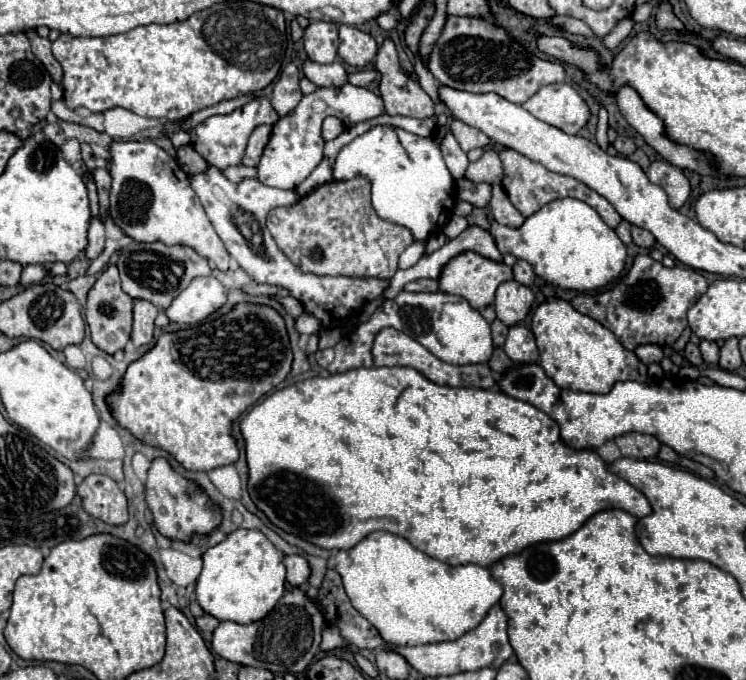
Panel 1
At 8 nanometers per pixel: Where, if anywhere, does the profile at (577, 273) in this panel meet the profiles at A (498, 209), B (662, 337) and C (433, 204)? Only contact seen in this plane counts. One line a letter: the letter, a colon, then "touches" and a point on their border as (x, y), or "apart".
A: touches (508, 225)
B: touches (589, 291)
C: apart

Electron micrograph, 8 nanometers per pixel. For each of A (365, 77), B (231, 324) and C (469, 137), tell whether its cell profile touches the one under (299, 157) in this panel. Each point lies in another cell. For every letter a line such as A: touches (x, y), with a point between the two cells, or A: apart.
A: touches (356, 85)
B: apart
C: apart

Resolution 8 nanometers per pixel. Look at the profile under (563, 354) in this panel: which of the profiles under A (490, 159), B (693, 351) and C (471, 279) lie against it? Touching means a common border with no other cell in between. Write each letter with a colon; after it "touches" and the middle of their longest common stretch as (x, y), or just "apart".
A: apart
B: apart
C: apart

